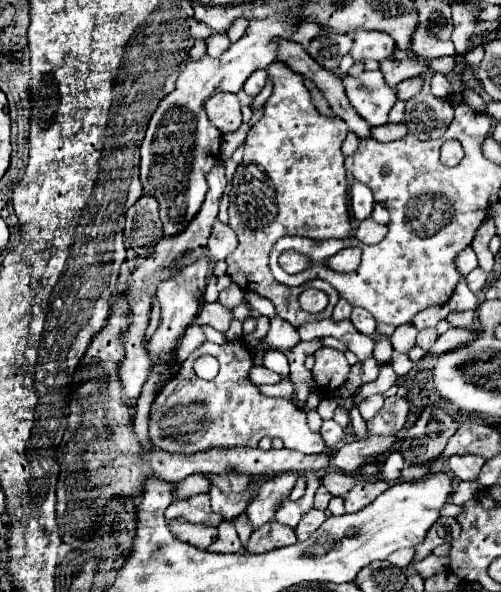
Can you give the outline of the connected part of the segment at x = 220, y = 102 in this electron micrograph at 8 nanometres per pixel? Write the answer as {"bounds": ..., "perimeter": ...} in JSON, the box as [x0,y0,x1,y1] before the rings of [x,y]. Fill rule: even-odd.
{"bounds":[206,93,242,131],"perimeter":[[[216,93],[206,101],[206,113],[208,119],[222,131],[234,131],[242,123],[242,111],[238,97],[234,93]]]}

